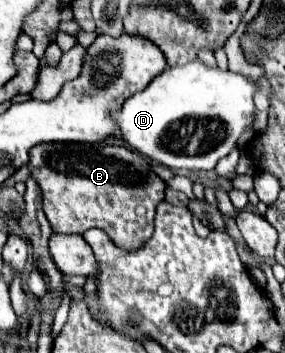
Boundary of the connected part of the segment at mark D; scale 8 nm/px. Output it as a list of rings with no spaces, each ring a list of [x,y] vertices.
[[[198,58],[186,66],[166,68],[148,88],[130,96],[116,122],[122,138],[140,154],[168,166],[188,170],[214,170],[222,156],[238,146],[240,136],[254,124],[254,94],[260,86],[232,70],[206,66]]]

